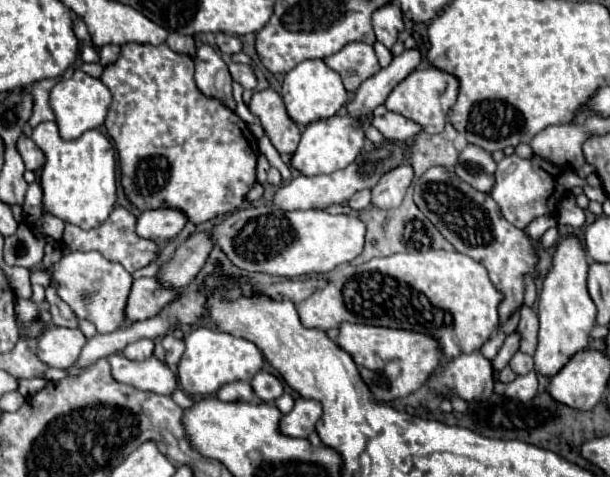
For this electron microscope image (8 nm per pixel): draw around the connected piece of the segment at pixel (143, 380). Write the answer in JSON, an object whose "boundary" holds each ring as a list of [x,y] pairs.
{"boundary":[[[113,355],[109,357],[109,365],[113,379],[119,383],[161,395],[171,395],[177,389],[175,373],[155,357],[147,361],[131,361],[123,355]]]}

